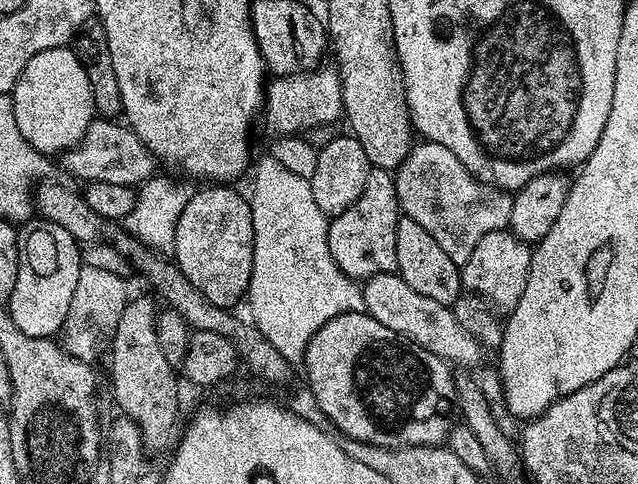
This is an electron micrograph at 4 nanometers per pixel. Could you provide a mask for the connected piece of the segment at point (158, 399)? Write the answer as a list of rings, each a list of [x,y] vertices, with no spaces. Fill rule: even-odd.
[[[133,297],[119,317],[110,347],[112,394],[120,405],[119,413],[133,418],[138,424],[145,451],[149,455],[167,455],[178,438],[176,421],[180,418],[180,386],[176,383],[177,371],[166,360],[162,344],[158,342],[157,313],[158,306],[150,299]]]

